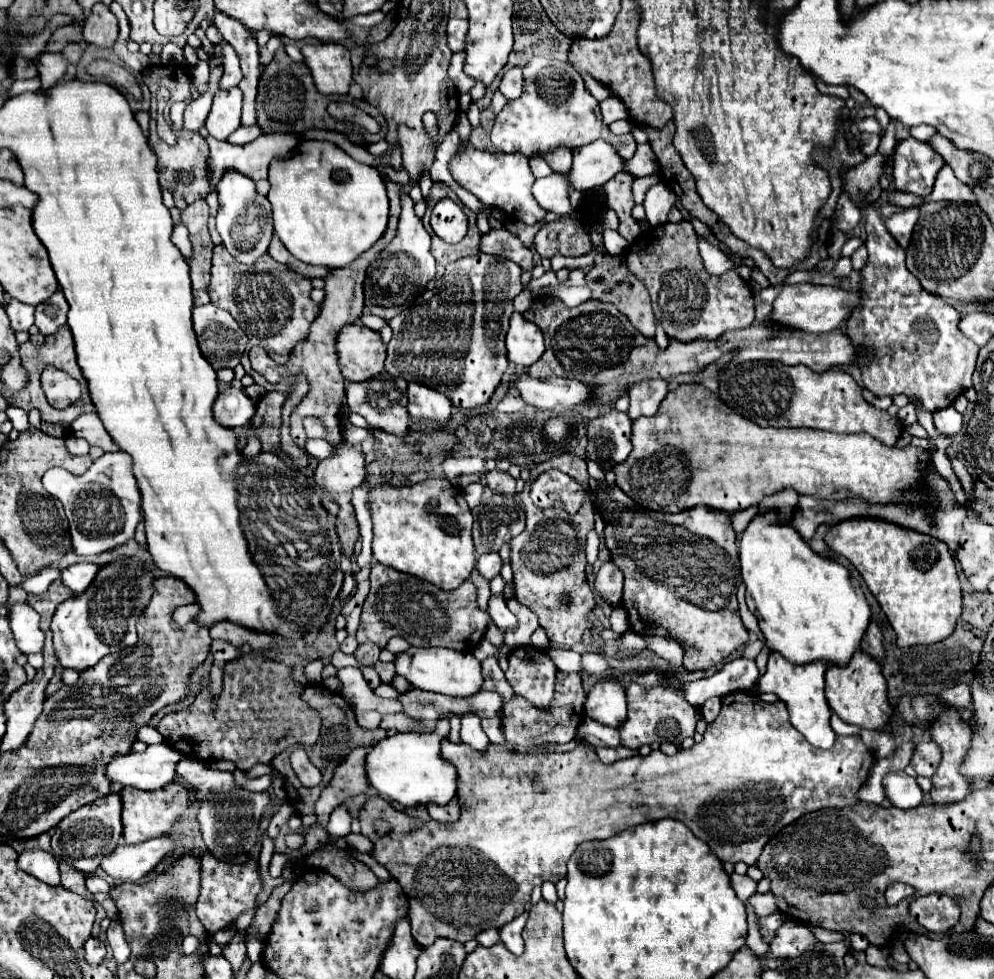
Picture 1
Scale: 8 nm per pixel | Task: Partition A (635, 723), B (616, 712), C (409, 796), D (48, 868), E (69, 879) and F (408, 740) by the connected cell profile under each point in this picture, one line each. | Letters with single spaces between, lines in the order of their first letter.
A
B
C F
D
E

